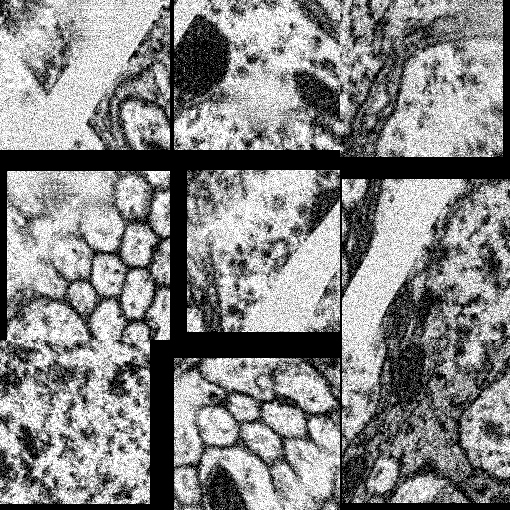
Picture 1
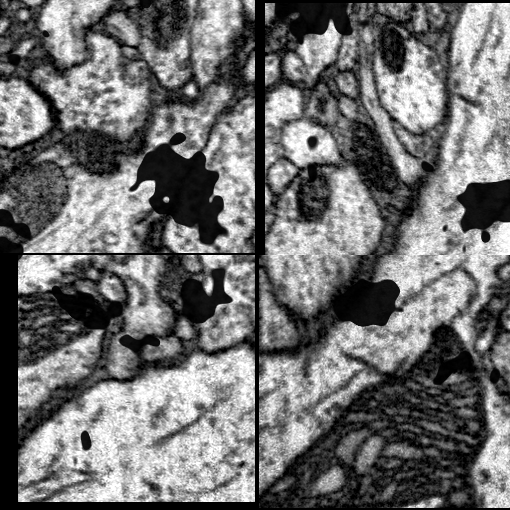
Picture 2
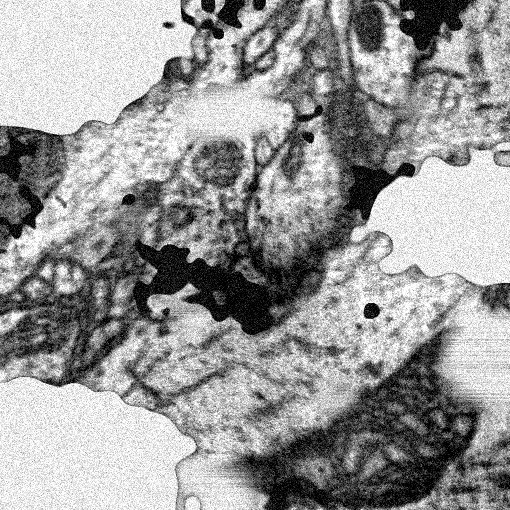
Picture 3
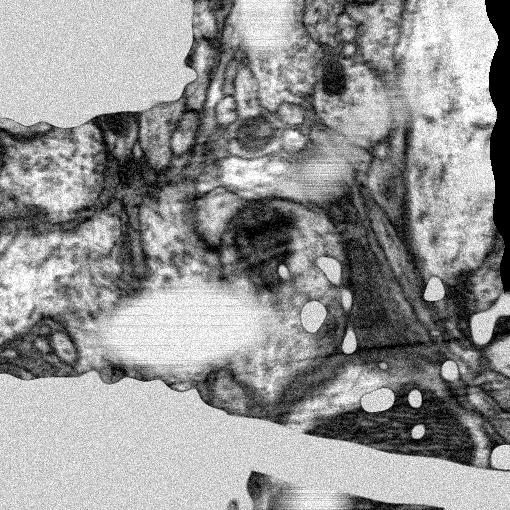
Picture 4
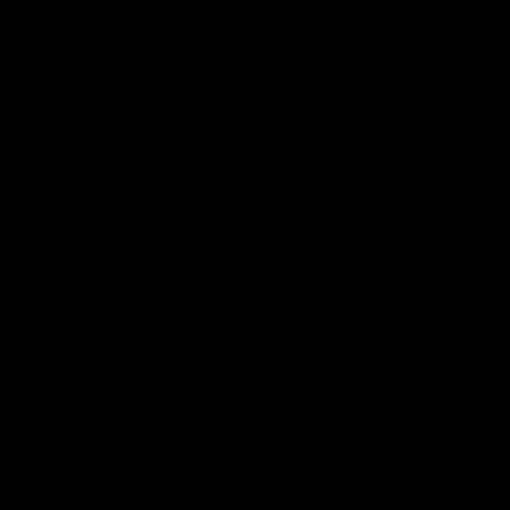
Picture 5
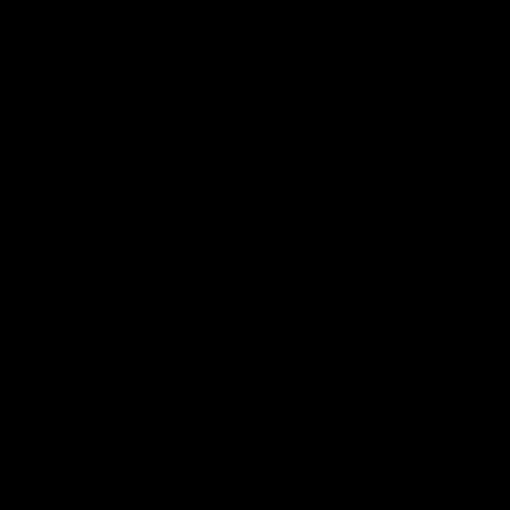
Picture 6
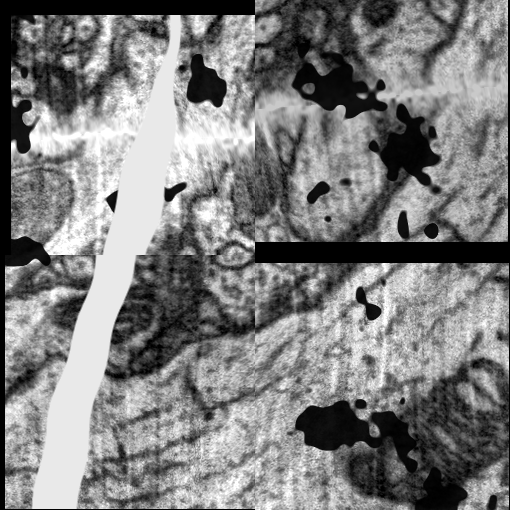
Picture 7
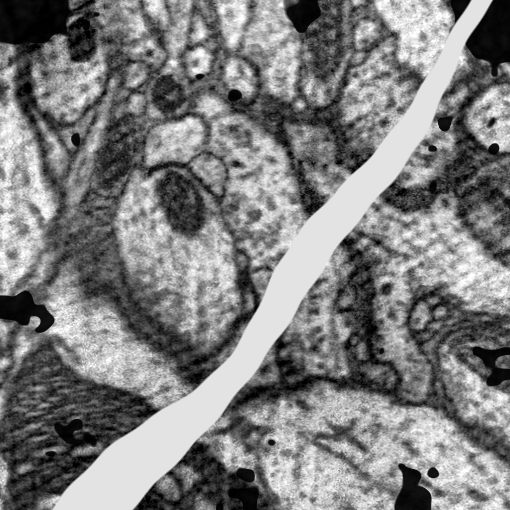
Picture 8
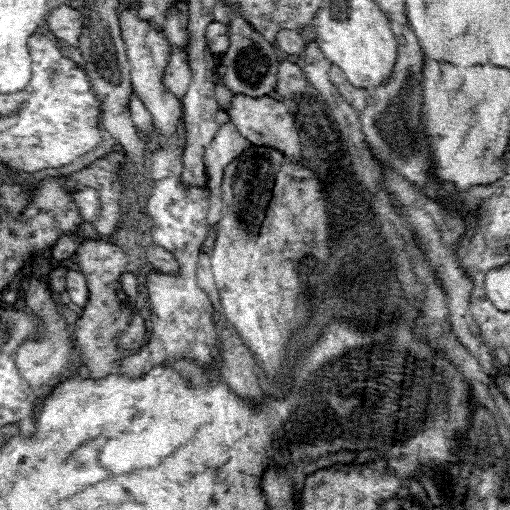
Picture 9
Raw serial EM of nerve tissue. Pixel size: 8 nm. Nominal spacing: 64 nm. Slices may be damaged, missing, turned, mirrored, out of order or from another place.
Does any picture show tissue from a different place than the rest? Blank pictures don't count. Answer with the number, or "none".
1

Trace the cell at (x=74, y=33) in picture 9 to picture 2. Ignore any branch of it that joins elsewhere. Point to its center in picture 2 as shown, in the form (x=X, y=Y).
(x=116, y=23)

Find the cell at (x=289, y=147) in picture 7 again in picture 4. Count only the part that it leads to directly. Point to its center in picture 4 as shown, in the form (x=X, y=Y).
(x=215, y=208)

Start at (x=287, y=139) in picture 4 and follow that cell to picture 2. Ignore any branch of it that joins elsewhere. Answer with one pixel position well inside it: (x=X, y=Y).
(x=349, y=108)

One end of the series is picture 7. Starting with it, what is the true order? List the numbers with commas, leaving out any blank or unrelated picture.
7, 3, 2, 8, 4, 9

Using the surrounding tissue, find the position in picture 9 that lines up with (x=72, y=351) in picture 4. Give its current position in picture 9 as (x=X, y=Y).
(x=80, y=285)

